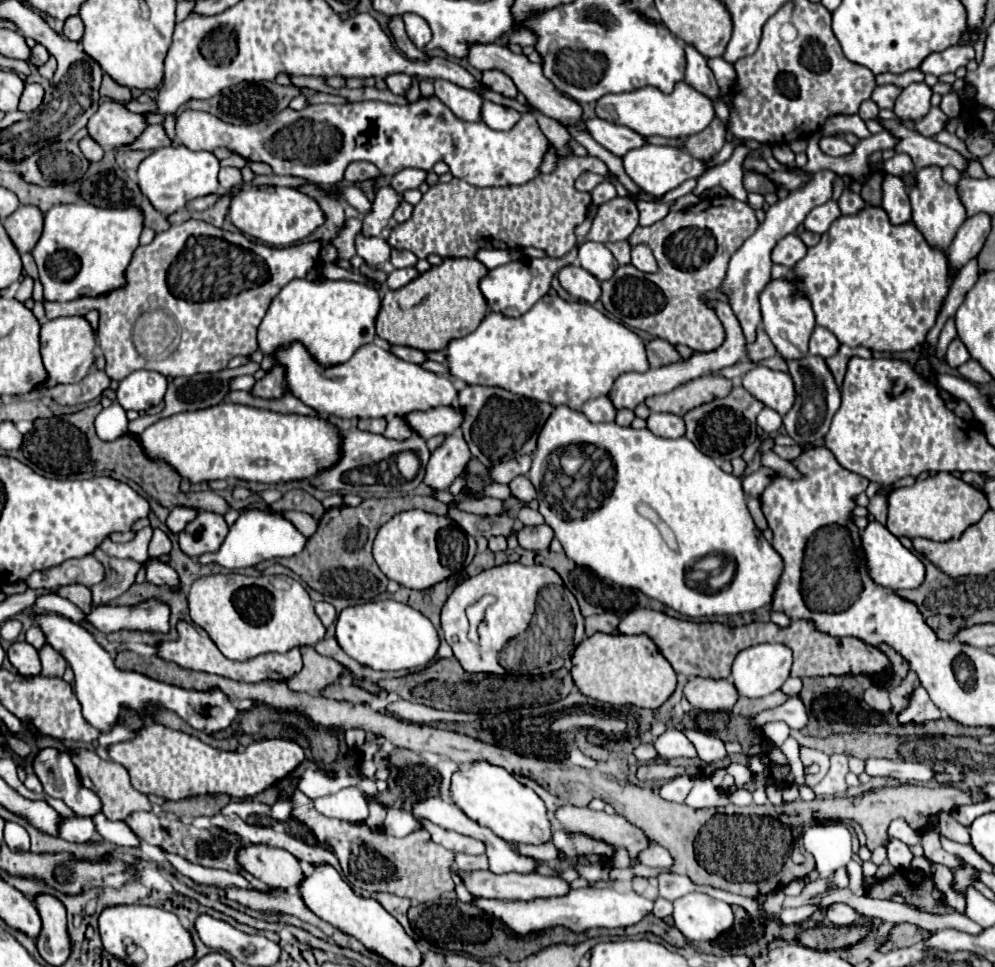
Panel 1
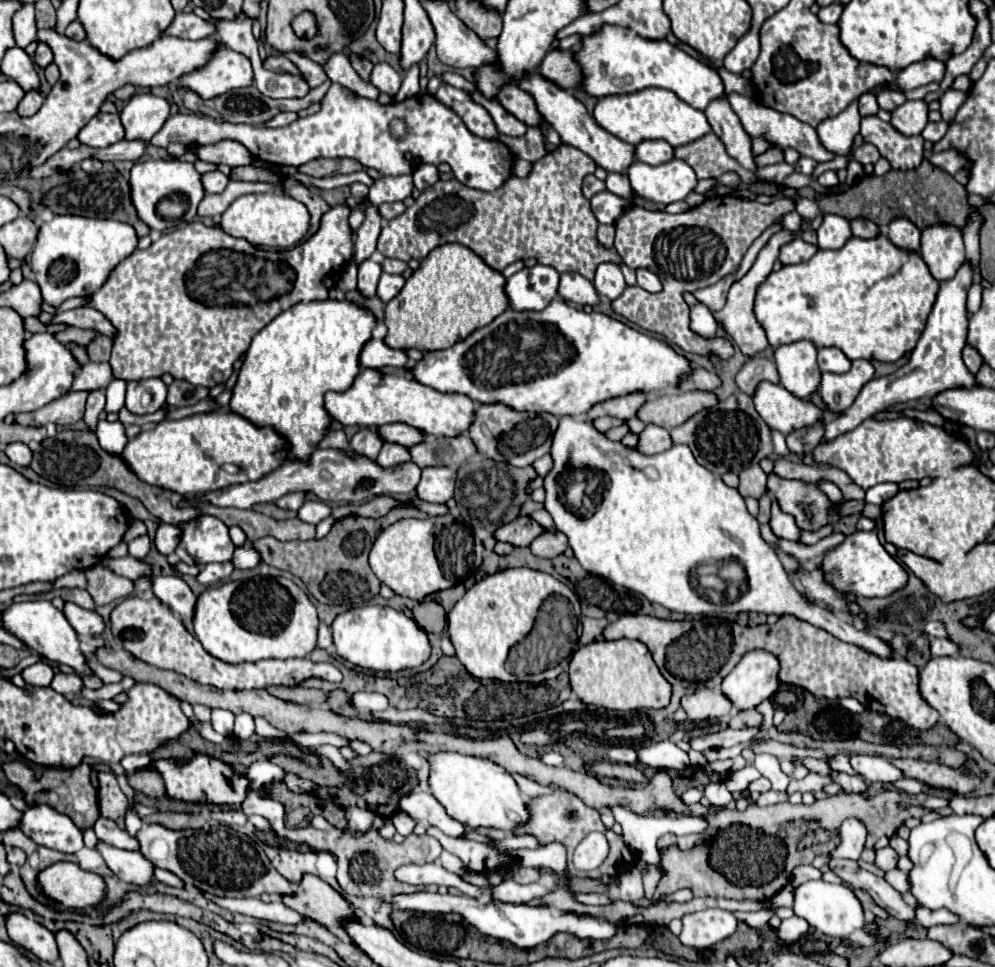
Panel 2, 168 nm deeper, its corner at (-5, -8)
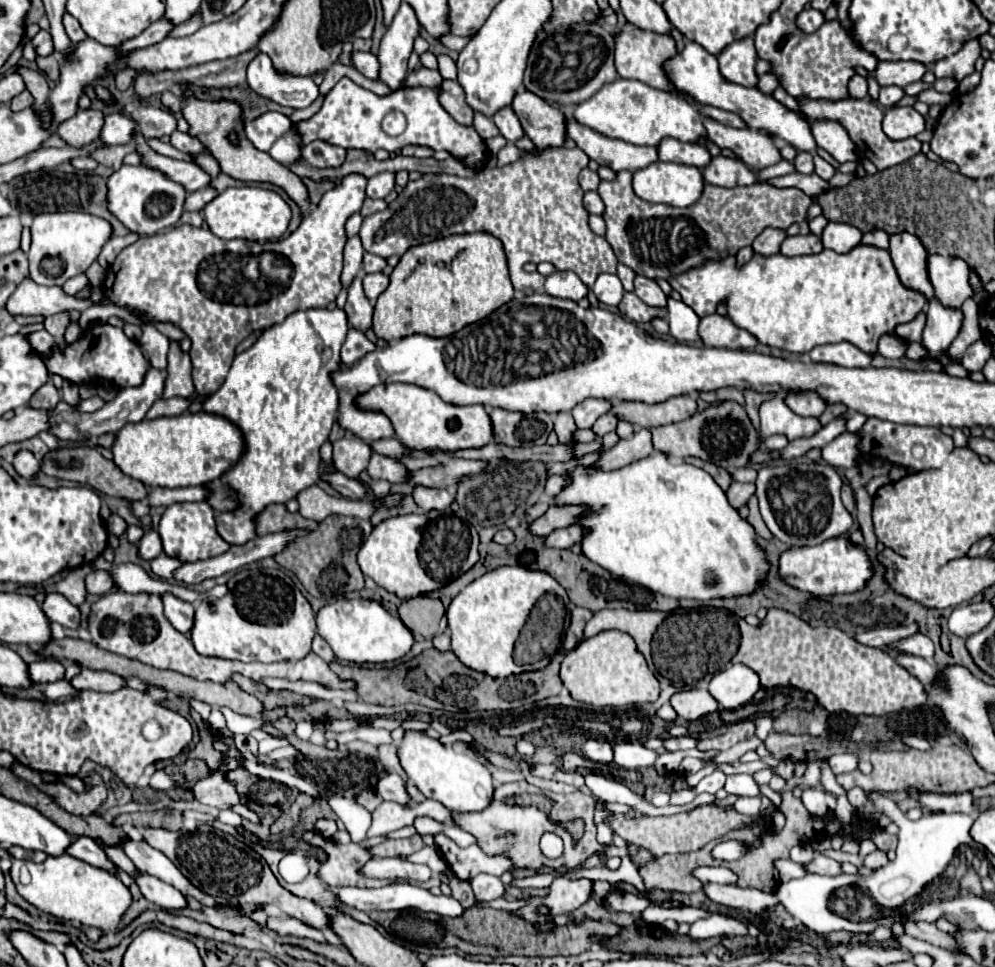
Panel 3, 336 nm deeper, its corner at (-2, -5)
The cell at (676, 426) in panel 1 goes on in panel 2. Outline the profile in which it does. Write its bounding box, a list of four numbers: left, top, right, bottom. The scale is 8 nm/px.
[637,424,673,454]

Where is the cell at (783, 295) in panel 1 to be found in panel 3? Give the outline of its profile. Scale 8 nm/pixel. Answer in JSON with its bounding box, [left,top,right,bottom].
[784,391,826,417]

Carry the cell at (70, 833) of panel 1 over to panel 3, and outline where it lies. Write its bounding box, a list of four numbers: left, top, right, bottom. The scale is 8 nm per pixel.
[134,871,186,911]

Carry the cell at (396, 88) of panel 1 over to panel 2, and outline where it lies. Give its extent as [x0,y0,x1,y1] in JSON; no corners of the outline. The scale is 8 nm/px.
[369,62,401,96]

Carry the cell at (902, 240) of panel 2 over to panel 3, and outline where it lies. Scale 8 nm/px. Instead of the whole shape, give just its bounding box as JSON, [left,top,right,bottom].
[888,233,934,299]

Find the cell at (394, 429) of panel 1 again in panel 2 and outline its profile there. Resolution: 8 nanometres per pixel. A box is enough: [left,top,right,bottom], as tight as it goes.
[377,442,409,468]

